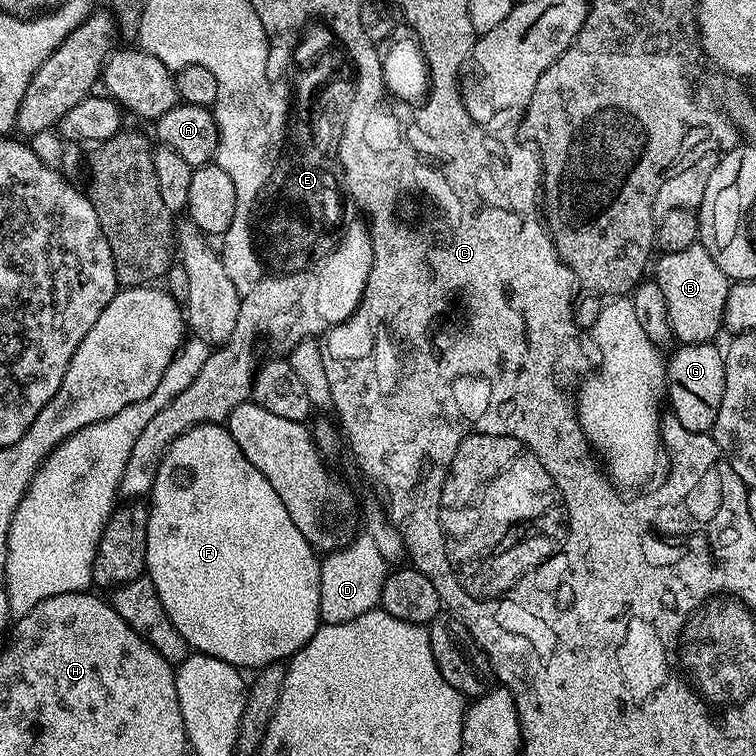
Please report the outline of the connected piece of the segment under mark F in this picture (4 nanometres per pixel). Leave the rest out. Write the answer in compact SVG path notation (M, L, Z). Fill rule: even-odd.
M223 423L197 424L183 433L169 447L157 470L157 478L150 493L148 510L148 533L146 534L146 562L144 567L147 576L154 582L154 590L158 590L158 598L170 614L170 622L178 626L178 634L186 638L189 649L204 652L214 658L222 658L222 662L232 664L241 670L259 670L267 664L278 664L287 661L295 652L302 650L306 642L321 626L319 610L319 576L321 561L318 553L306 538L302 538L302 530L294 526L294 518L286 514L286 506L282 506L282 498L270 482L255 466L238 450L238 442L229 434Z

